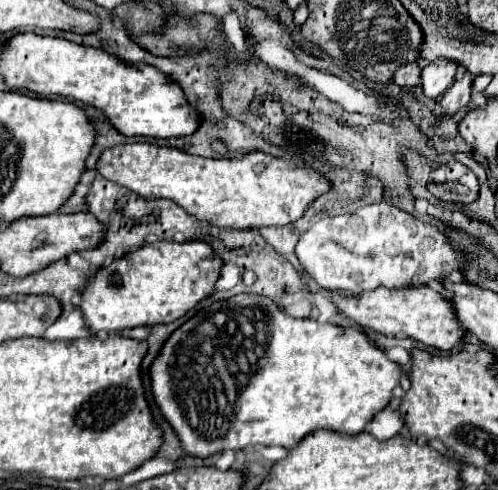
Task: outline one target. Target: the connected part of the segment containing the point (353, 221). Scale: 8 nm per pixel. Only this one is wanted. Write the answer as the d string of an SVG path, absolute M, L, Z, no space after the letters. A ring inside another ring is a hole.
M389 202L319 220L301 236L295 252L319 286L351 294L361 294L379 286L401 290L425 286L429 282L445 282L451 272L463 272L467 268L465 252L455 250L437 226L417 220ZM415 276L419 276L417 284L413 284Z

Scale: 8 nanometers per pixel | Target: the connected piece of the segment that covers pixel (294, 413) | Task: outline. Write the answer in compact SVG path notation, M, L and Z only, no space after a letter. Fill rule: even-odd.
M239 294L229 300L219 300L213 302L211 306L199 310L191 320L187 320L181 328L177 328L171 338L165 342L161 354L151 366L151 386L153 386L153 396L155 402L159 404L163 416L167 422L175 428L181 446L185 448L187 454L191 456L213 456L223 450L243 450L247 446L285 446L285 448L295 448L307 434L327 428L335 430L339 434L359 434L365 430L365 426L373 420L377 412L381 412L393 398L393 388L399 386L403 370L399 368L397 362L389 360L383 350L379 350L363 330L357 328L341 328L331 322L317 322L311 318L291 318L283 314L283 310L271 300L261 294Z

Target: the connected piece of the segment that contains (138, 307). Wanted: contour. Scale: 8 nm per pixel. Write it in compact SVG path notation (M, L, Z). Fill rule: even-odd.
M171 240L145 244L137 250L131 250L121 260L115 260L113 264L99 268L91 276L87 288L83 290L79 308L83 312L87 326L93 330L93 334L115 332L115 330L121 332L125 328L135 328L135 326L155 326L163 322L175 322L215 290L215 282L221 276L221 266L223 266L223 260L219 256L215 258L213 248L201 240L189 240L183 244L171 242Z

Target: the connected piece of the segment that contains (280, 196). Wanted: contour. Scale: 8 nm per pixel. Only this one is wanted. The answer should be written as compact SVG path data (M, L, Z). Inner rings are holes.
M121 144L101 154L99 174L107 180L113 180L115 184L137 192L141 198L169 198L199 220L229 228L263 228L291 224L307 212L309 202L331 190L331 182L315 168L309 168L303 162L289 162L285 158L271 156L261 150L239 158L201 158L181 152L177 148L165 148L155 144Z

